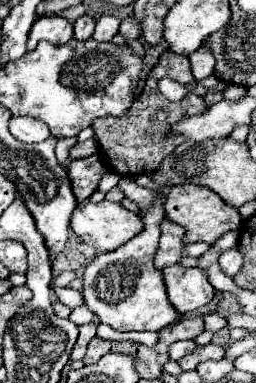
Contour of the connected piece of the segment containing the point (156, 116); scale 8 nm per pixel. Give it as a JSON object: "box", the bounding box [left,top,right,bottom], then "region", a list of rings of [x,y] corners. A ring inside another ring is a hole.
{"box":[92,52,206,176],"region":[[[164,52],[160,56],[160,62],[152,68],[152,72],[148,74],[146,86],[142,90],[142,94],[134,100],[132,108],[126,110],[126,114],[122,114],[122,118],[98,118],[94,120],[92,128],[94,128],[94,138],[98,140],[100,152],[106,160],[106,164],[118,172],[120,176],[136,176],[136,174],[152,174],[160,162],[178,146],[182,144],[182,136],[166,136],[172,128],[174,122],[188,118],[188,116],[196,116],[202,114],[206,110],[204,100],[200,96],[186,96],[180,102],[170,102],[166,100],[160,90],[158,90],[158,80],[160,78],[172,78],[176,82],[190,82],[194,80],[192,76],[192,68],[190,68],[190,60],[186,54],[174,54],[174,52]]]}

